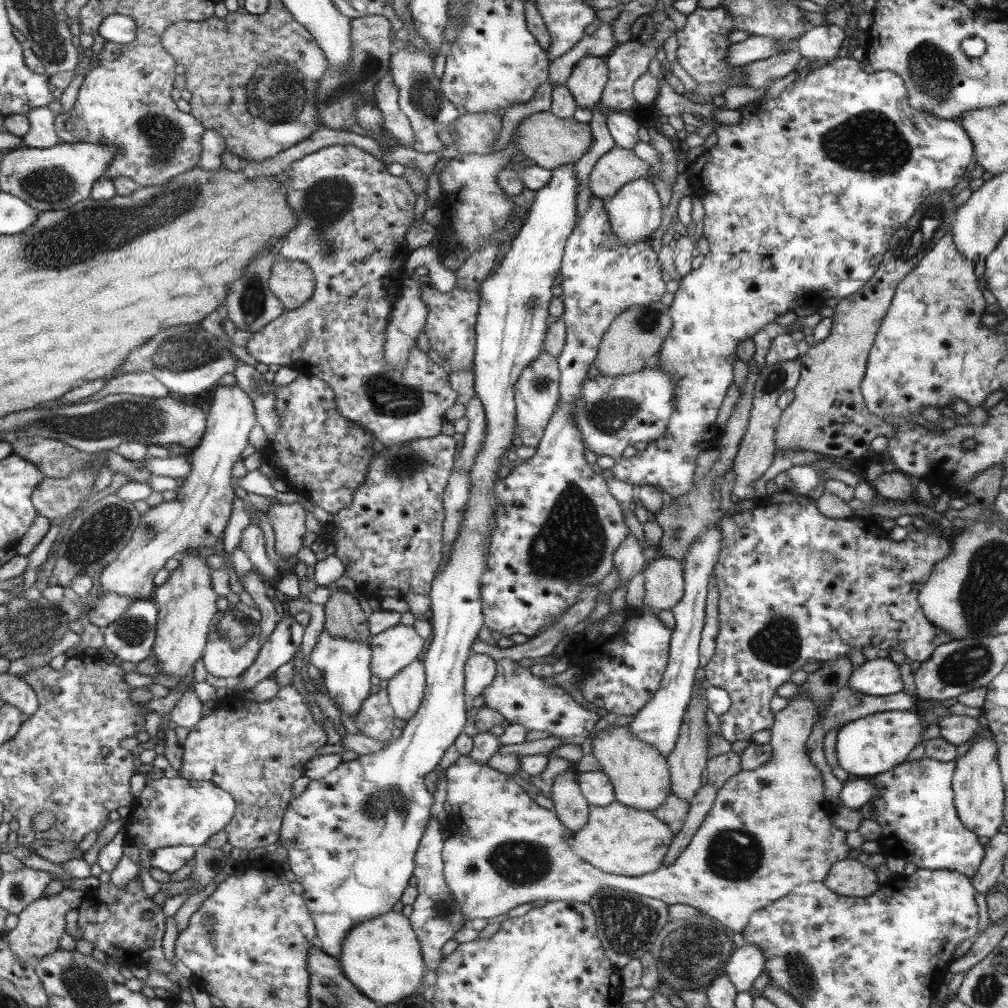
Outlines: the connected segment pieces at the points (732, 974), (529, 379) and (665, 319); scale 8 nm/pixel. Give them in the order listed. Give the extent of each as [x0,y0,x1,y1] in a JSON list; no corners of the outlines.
[[724,944,764,992],[514,348,561,447],[594,301,672,376]]

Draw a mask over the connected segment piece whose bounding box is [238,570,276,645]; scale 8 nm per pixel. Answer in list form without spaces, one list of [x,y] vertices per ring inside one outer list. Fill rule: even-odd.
[[[251,570],[248,571],[243,578],[241,577],[238,580],[242,585],[242,590],[245,590],[245,592],[251,596],[256,609],[260,612],[261,618],[258,621],[260,631],[258,637],[262,645],[262,641],[268,639],[270,632],[276,625],[275,609],[267,595],[270,588],[265,584],[259,574],[253,573]]]

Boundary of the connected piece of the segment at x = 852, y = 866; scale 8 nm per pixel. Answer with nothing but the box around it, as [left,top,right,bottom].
[822,858,877,897]

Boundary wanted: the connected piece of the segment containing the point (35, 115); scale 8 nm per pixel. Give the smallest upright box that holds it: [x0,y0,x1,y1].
[22,106,59,148]

